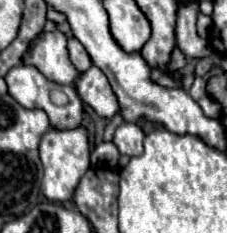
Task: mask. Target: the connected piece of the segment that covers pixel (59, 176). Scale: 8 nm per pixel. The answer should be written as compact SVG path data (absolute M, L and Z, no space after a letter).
M51 128L39 146L39 156L43 162L43 180L41 180L41 192L49 202L65 202L71 200L75 194L75 188L79 186L79 180L89 170L89 140L87 130L75 128L75 130L55 130Z

